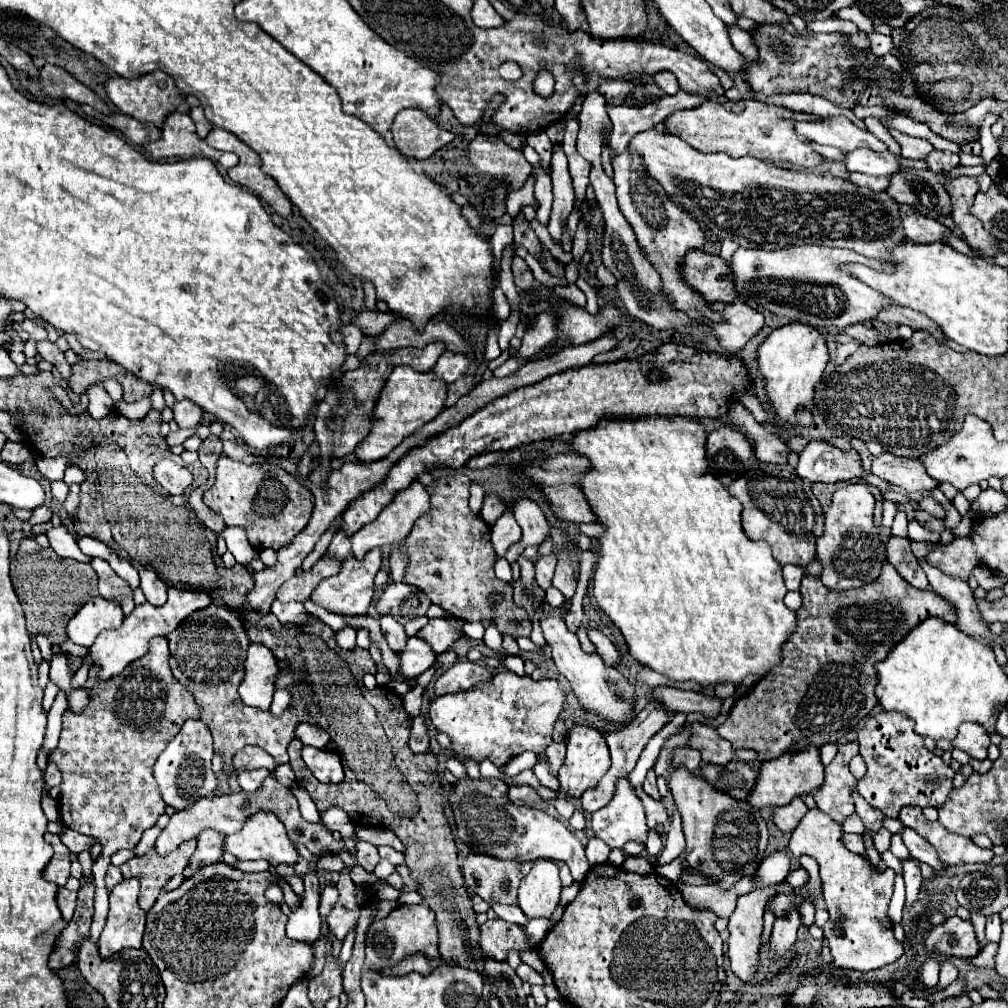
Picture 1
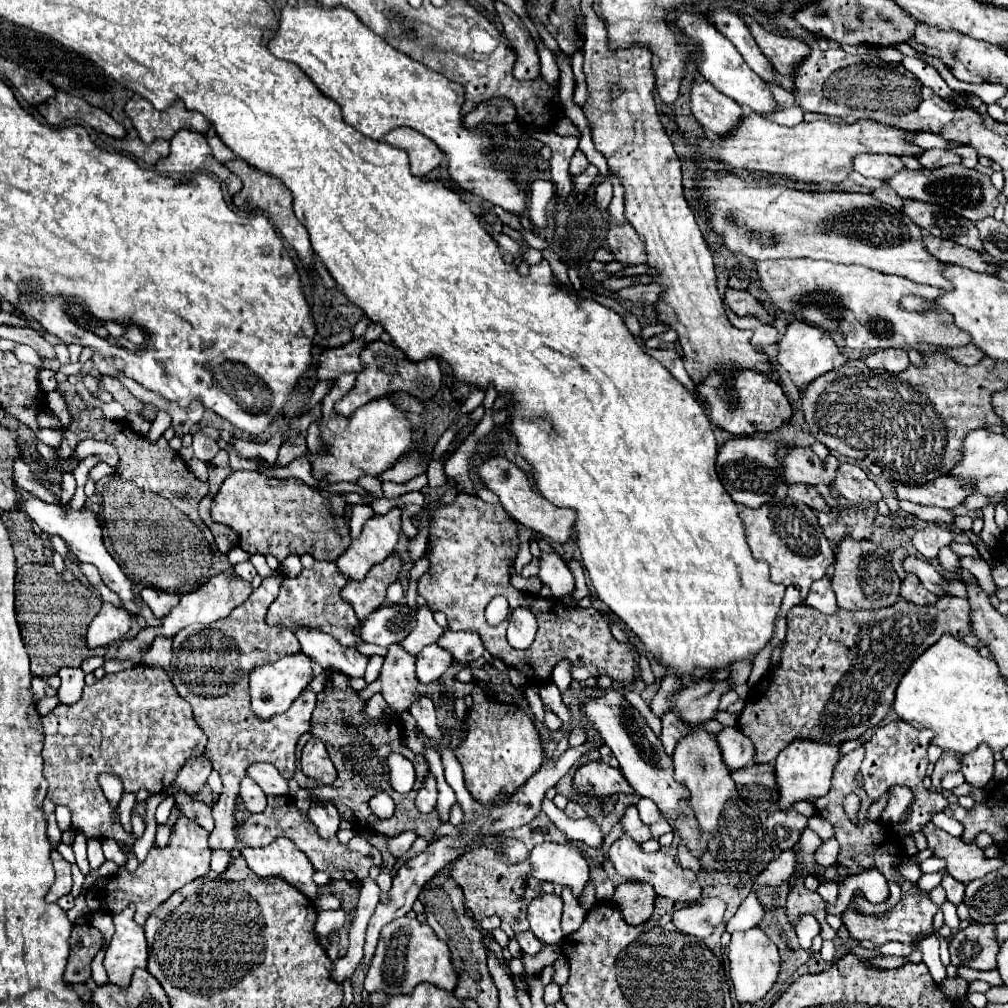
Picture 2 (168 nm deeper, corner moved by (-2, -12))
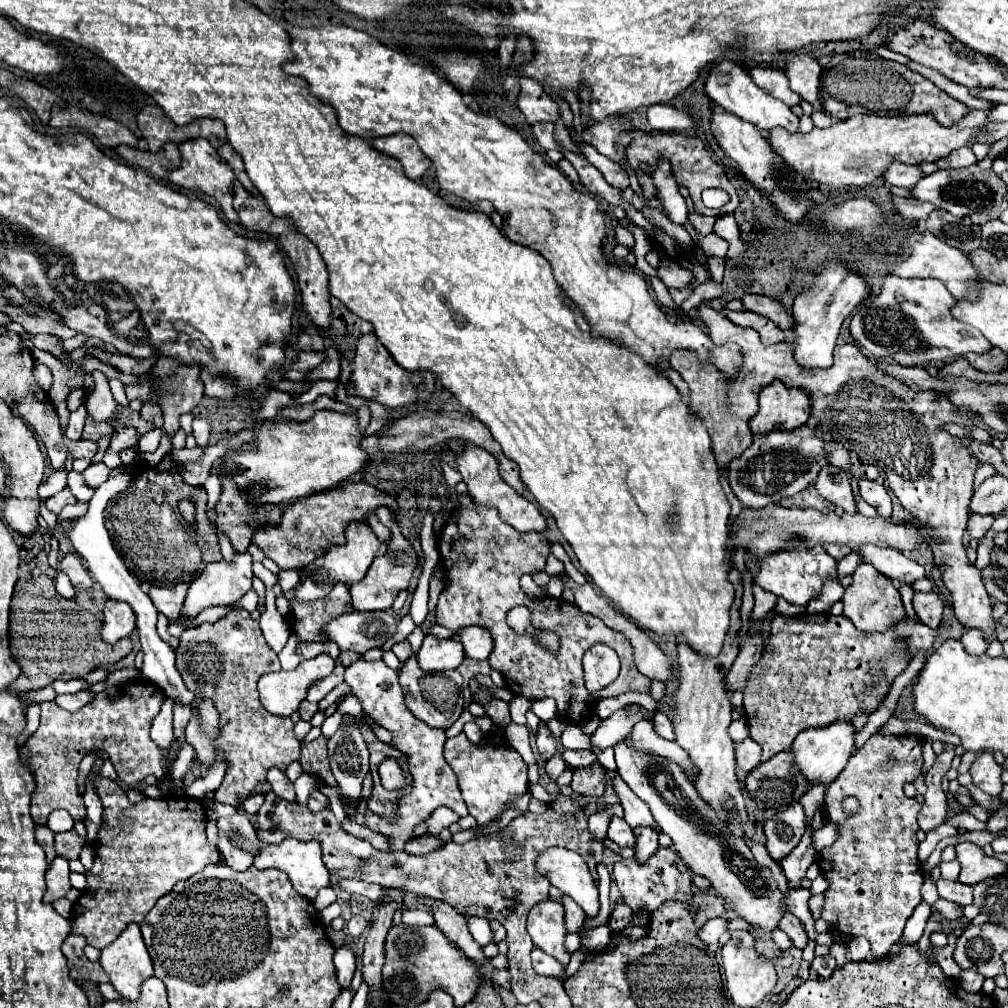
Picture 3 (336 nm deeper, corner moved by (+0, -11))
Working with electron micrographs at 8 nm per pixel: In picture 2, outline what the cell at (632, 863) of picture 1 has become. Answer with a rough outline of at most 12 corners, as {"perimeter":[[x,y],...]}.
{"perimeter":[[644,883],[616,887],[612,901],[628,925],[652,917],[654,891]]}

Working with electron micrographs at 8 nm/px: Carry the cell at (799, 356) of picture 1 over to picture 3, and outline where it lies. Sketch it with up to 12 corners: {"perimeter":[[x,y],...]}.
{"perimeter":[[844,264],[822,266],[792,306],[794,360],[830,368],[844,318],[870,294]]}

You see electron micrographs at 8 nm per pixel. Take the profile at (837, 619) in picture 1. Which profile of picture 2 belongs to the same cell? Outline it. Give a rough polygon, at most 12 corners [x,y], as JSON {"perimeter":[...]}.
{"perimeter":[[966,599],[788,611],[738,719],[772,763],[876,727]]}

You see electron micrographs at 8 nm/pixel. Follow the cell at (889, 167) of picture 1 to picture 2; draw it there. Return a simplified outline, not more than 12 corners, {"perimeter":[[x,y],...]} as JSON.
{"perimeter":[[964,165],[886,181],[902,199],[942,205],[964,219],[994,215],[1000,191]]}

